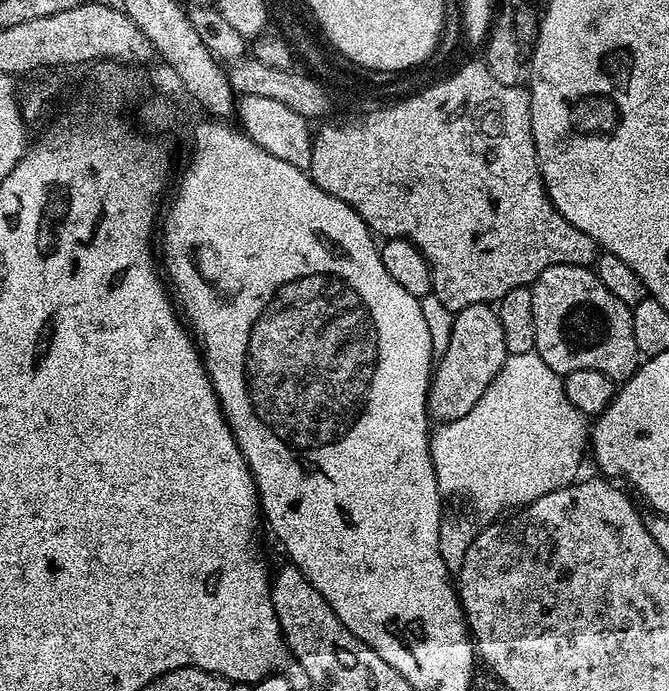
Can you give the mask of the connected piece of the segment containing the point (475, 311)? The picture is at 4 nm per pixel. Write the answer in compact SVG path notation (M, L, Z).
M491 303L466 306L452 317L452 333L450 342L444 352L439 353L434 364L434 371L428 385L426 412L433 421L443 422L457 420L464 414L468 414L474 404L478 402L491 380L508 357L508 351L502 338L502 326L496 317L496 309Z

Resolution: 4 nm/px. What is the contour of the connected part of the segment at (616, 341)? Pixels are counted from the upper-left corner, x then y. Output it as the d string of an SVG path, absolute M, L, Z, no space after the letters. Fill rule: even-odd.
M550 266L538 274L530 286L534 302L534 351L556 373L573 372L574 370L602 370L613 382L623 382L636 371L638 353L634 342L634 322L632 309L628 308L606 286L602 286L595 271L588 266Z

